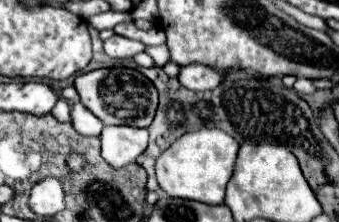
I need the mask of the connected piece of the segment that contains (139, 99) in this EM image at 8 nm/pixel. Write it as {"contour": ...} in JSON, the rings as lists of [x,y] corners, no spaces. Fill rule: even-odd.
{"contour":[[[125,67],[97,69],[91,73],[77,75],[75,89],[81,97],[81,103],[101,119],[103,125],[129,125],[129,127],[149,127],[157,111],[157,89],[151,81],[135,71]]]}

